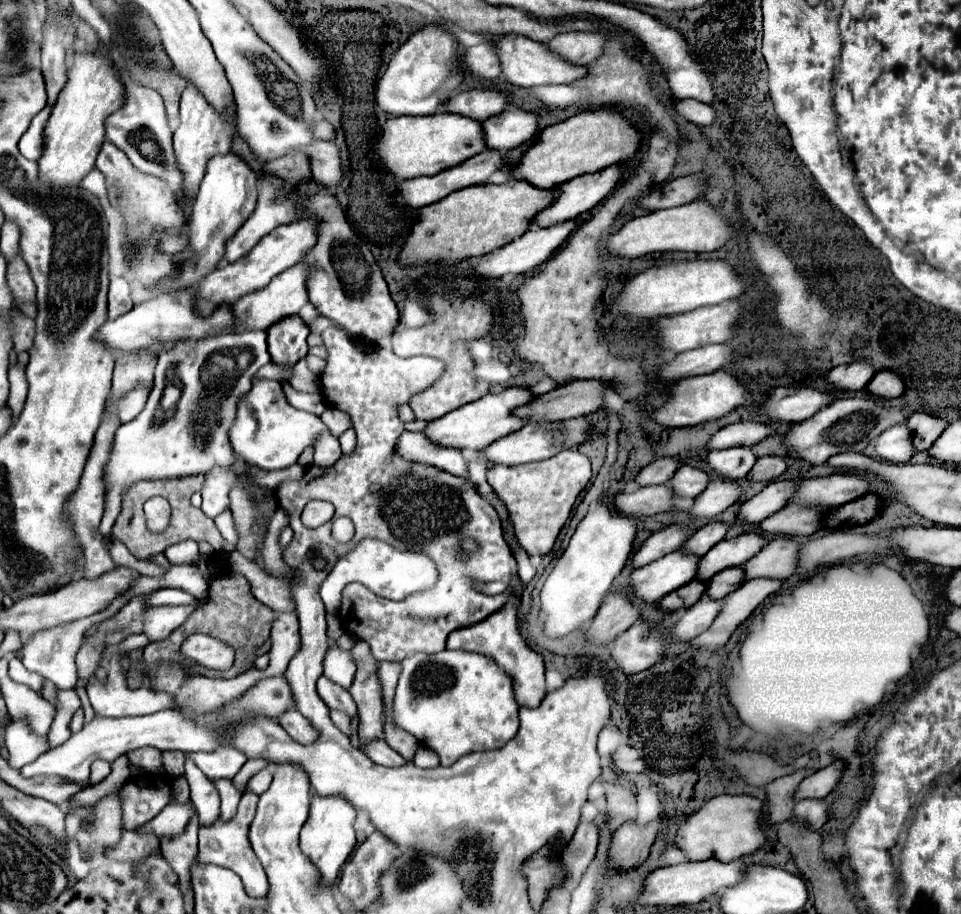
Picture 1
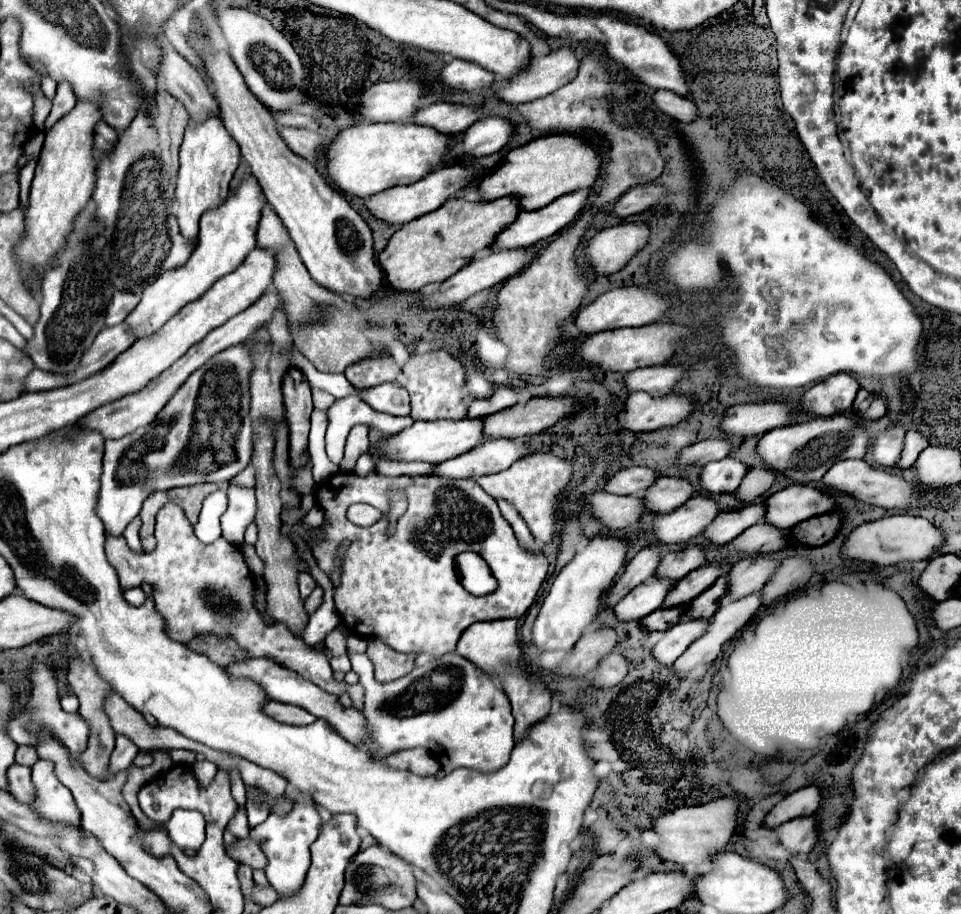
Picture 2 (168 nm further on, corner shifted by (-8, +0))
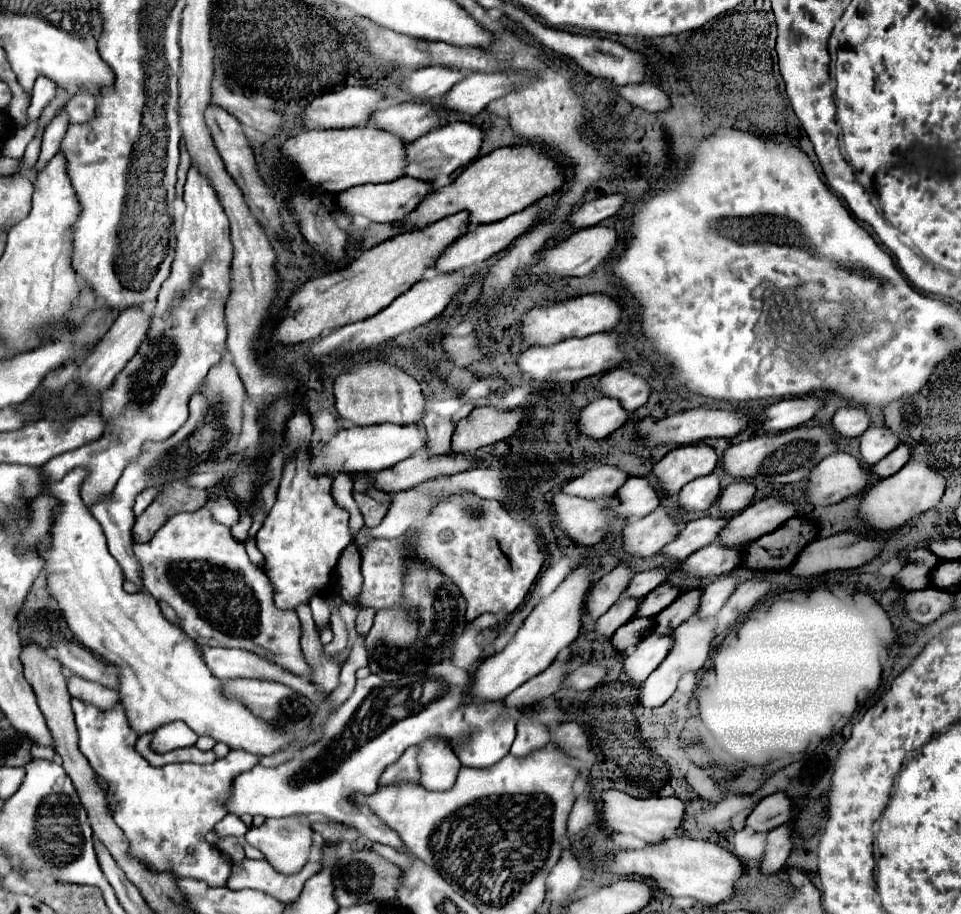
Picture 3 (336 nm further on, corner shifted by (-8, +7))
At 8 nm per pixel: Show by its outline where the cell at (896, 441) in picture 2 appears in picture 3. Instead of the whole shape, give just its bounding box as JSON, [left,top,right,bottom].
[860,427,898,465]

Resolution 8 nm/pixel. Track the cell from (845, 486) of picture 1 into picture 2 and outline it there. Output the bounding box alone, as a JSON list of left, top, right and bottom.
[766,484,836,530]

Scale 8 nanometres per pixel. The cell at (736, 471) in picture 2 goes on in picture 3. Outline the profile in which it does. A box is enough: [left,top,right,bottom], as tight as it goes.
[678,473,720,511]

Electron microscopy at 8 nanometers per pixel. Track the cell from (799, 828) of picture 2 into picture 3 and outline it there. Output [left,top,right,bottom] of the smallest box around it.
[762,825,792,873]

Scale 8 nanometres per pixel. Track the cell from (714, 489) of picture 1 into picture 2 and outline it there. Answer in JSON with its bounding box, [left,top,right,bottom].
[652,496,720,544]

